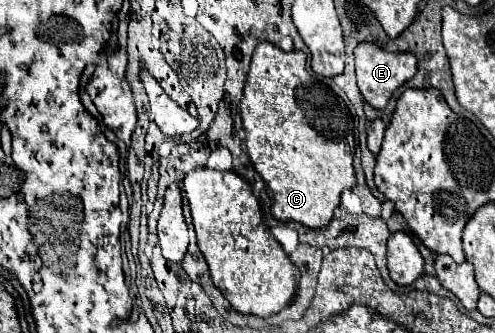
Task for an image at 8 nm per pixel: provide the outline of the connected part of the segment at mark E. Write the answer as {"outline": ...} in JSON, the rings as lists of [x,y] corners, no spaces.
{"outline":[[[361,42],[355,48],[355,72],[357,72],[357,86],[363,98],[373,108],[385,108],[391,94],[407,80],[411,80],[417,72],[417,58],[409,52],[387,52],[375,46],[373,42]]]}

